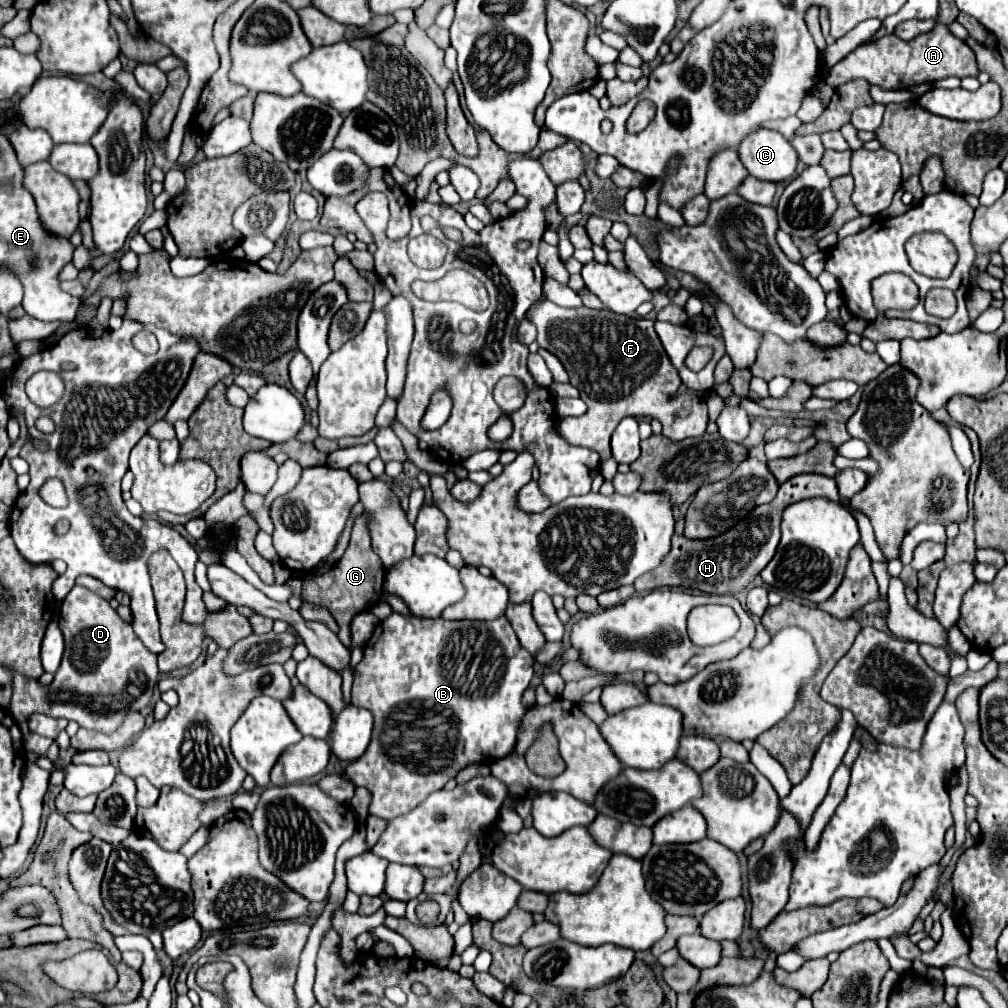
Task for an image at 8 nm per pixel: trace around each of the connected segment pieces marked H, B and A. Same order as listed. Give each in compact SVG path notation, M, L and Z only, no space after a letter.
M815 473L791 477L787 483L779 487L777 497L771 503L755 507L755 511L751 511L747 519L741 519L735 527L731 527L731 531L725 531L723 535L691 541L685 535L675 533L667 559L663 559L663 563L655 571L641 575L633 585L635 591L643 593L659 587L687 587L687 589L697 589L703 593L719 593L719 595L743 591L775 555L781 537L779 523L783 509L789 507L791 503L811 497L827 497L831 501L839 501L835 479Z
M391 613L387 619L383 619L377 629L373 631L371 639L367 641L365 649L363 649L363 659L361 663L355 667L353 673L353 705L355 707L365 707L373 713L373 735L371 735L371 743L365 751L365 755L361 755L359 759L351 761L349 767L345 769L351 777L351 781L355 785L367 787L373 795L371 799L371 815L383 817L383 819L393 819L399 815L405 815L409 811L413 811L423 799L427 799L429 793L443 789L443 785L453 779L463 767L471 765L471 763L485 763L489 759L503 759L511 753L513 745L515 745L515 737L517 737L517 725L521 721L521 717L525 715L525 707L521 703L523 691L527 689L529 681L533 677L533 657L527 649L523 649L519 645L519 639L511 627L511 623L505 617L499 617L495 621L445 621L445 619L419 619L419 617L403 617L399 613Z
M939 21L935 29L917 35L911 41L903 41L897 35L885 35L879 41L857 47L829 69L825 83L829 83L831 87L839 87L849 79L863 77L871 85L877 85L881 89L911 89L919 83L935 83L945 77L977 77L977 73L979 71L975 53L971 51L971 47L965 41L953 37L945 21Z

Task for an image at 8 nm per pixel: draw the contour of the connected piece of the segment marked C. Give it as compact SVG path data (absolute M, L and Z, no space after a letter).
M769 129L749 133L739 143L737 153L749 175L773 183L791 179L799 161L791 143L781 133Z

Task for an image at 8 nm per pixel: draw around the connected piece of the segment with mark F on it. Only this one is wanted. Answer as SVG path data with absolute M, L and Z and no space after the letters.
M545 301L539 309L535 309L529 319L537 327L537 343L539 347L551 351L559 361L563 363L565 371L569 373L569 381L573 387L579 389L581 399L587 403L587 413L581 417L561 418L557 424L559 433L573 445L581 445L587 449L593 449L599 453L601 461L609 459L609 439L615 431L617 423L627 417L655 417L663 425L663 435L671 441L683 441L687 437L699 437L707 429L707 403L703 399L703 405L699 409L691 411L679 411L681 401L675 399L677 389L681 387L679 373L675 367L671 367L671 361L667 359L667 353L663 351L663 345L653 329L651 319L633 319L625 315L617 315L613 311L595 311L587 307L579 309L565 309L559 305L553 305L551 301Z

